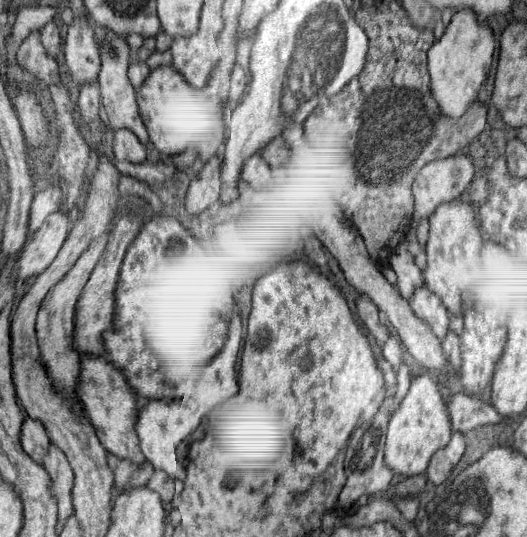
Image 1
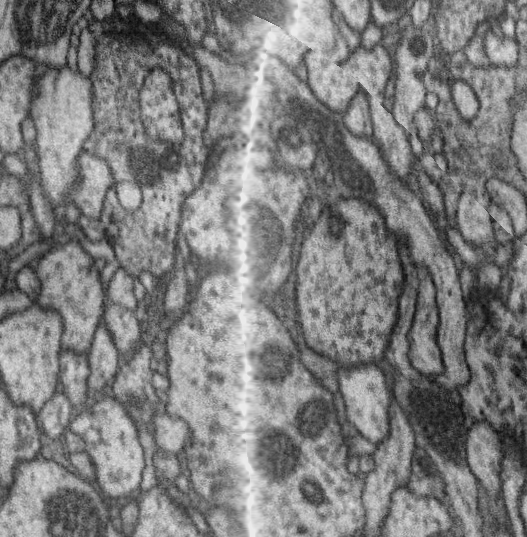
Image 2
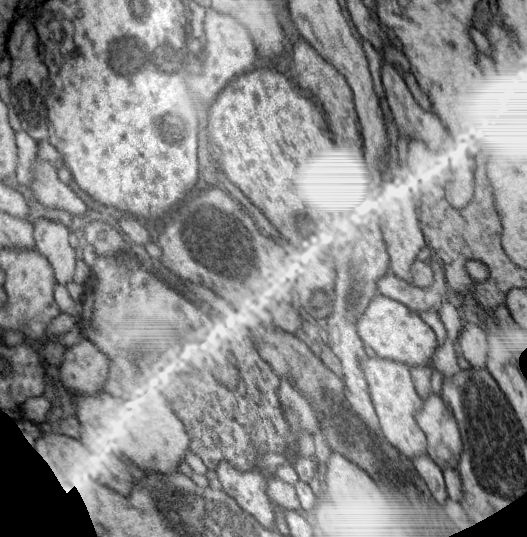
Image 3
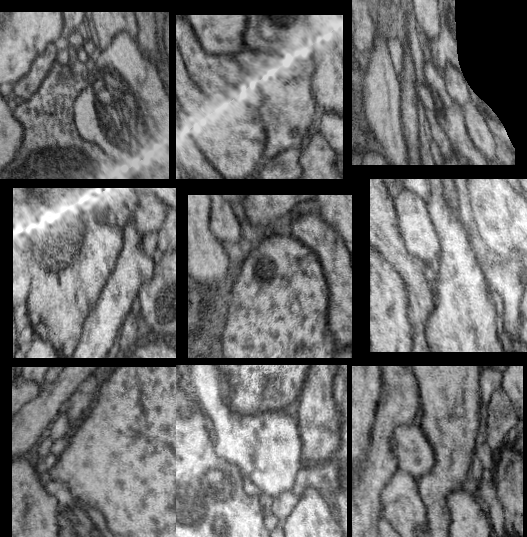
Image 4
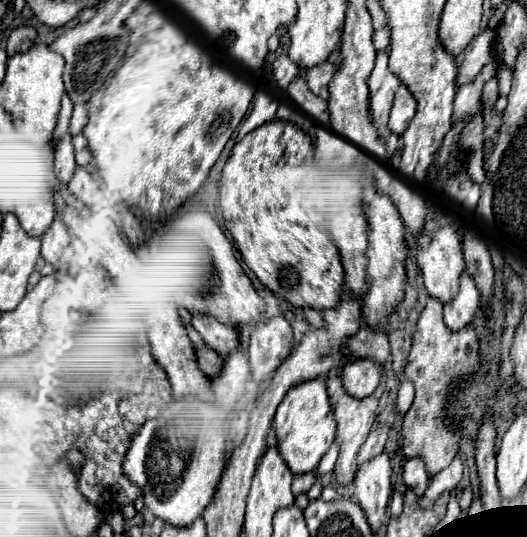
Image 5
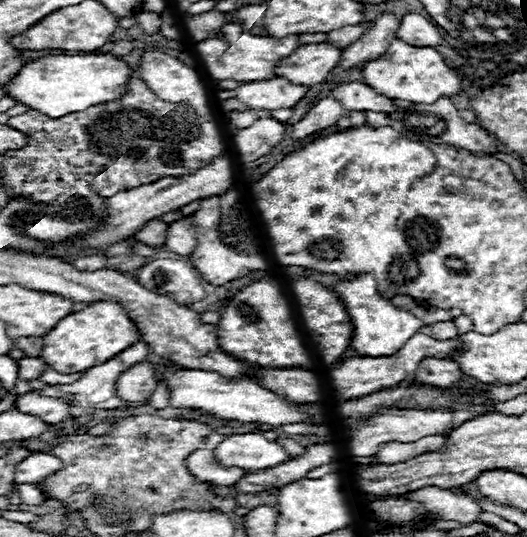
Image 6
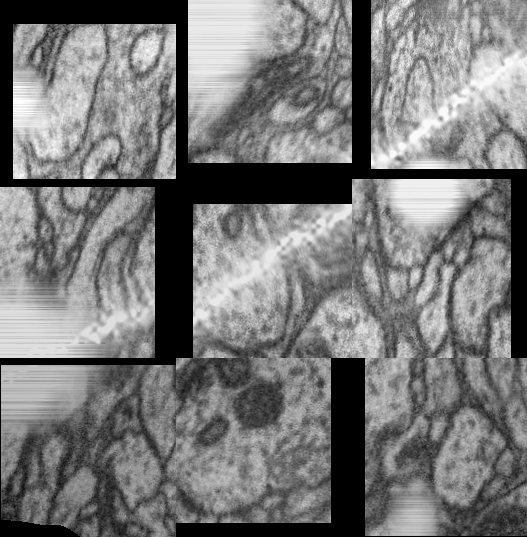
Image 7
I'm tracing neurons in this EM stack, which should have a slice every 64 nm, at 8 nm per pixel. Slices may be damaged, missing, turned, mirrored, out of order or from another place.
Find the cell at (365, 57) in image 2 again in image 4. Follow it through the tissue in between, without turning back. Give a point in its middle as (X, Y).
(229, 140)

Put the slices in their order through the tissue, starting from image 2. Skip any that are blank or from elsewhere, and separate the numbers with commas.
2, 7, 3, 6, 5, 1, 4

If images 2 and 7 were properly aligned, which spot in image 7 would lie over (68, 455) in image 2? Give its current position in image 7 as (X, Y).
(512, 472)

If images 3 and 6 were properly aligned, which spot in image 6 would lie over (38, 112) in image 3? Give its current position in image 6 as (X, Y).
(409, 130)

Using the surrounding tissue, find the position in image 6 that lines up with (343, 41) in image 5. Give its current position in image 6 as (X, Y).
(478, 383)

